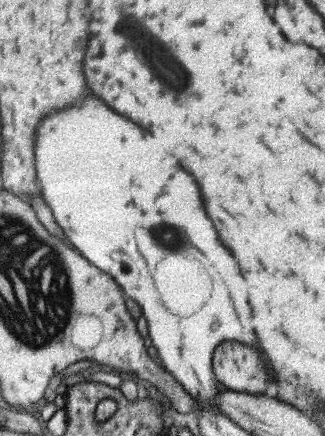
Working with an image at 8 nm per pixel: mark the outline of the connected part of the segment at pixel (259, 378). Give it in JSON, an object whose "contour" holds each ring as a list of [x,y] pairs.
{"contour":[[[241,342],[220,343],[213,354],[214,374],[230,391],[265,395],[268,386],[274,383],[274,374],[266,358],[252,350],[252,346]]]}

